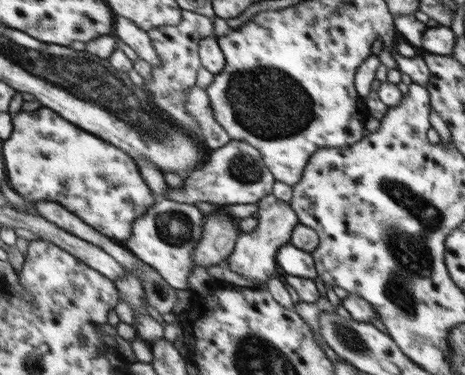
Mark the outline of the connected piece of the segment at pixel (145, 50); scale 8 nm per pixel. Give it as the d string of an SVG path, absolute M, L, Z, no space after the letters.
M115 16L113 33L135 50L142 60L149 62L150 66L162 66L147 31L136 26L129 18Z

